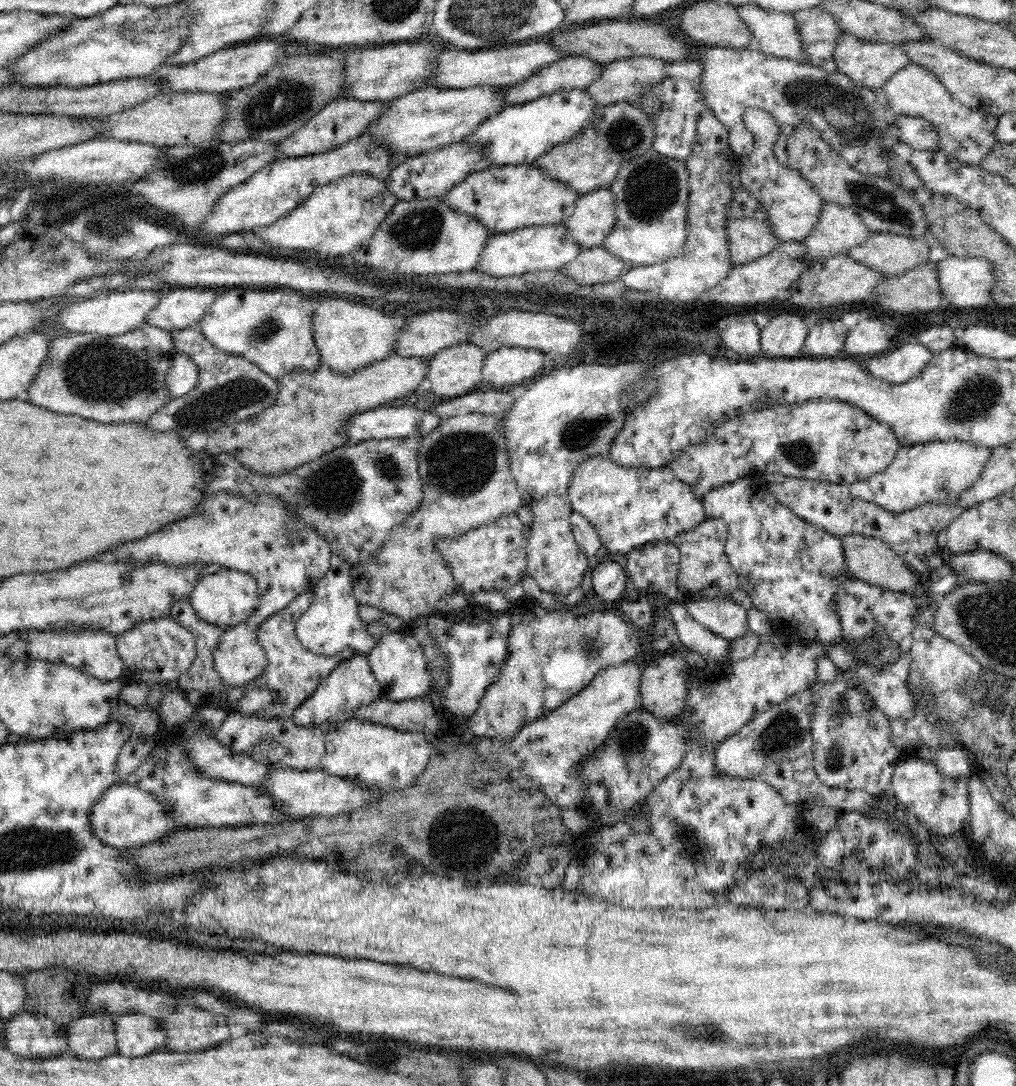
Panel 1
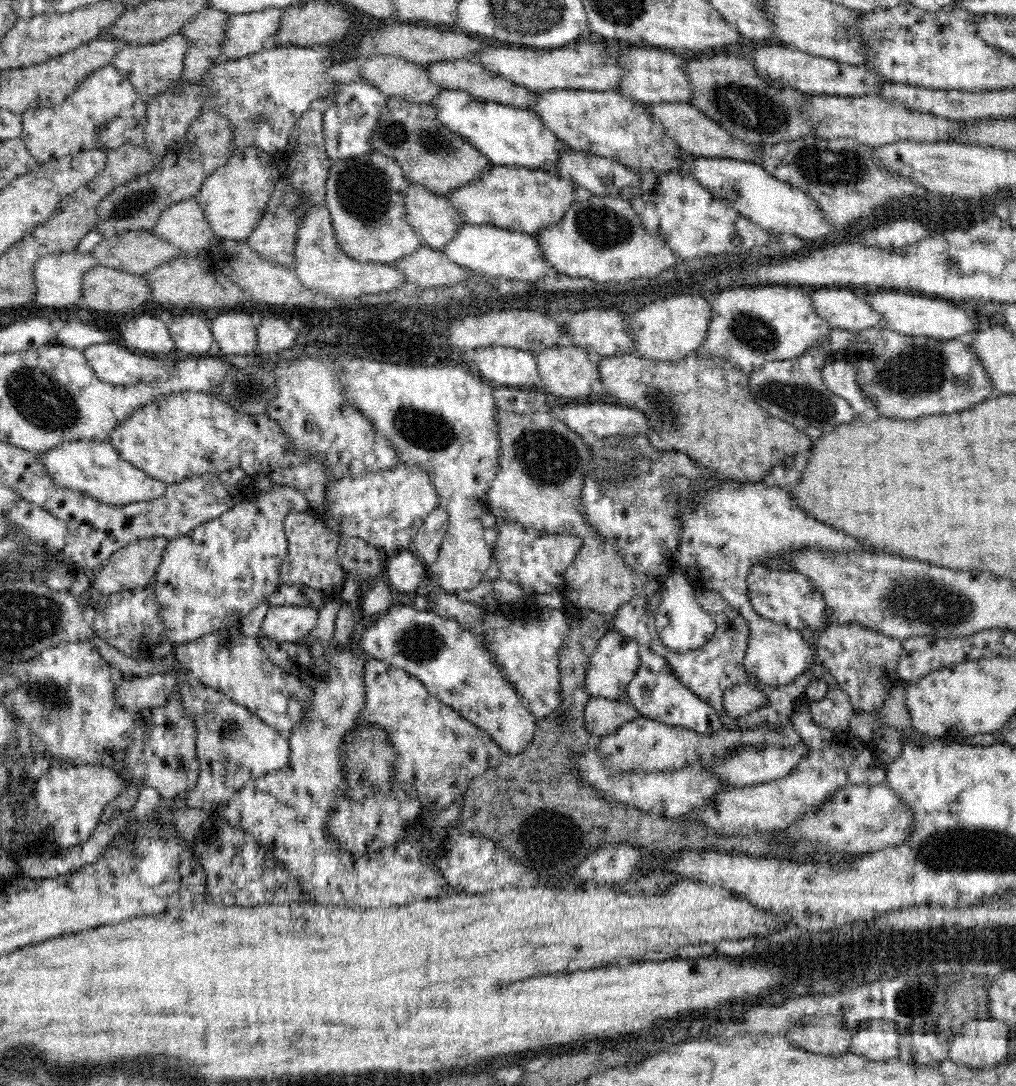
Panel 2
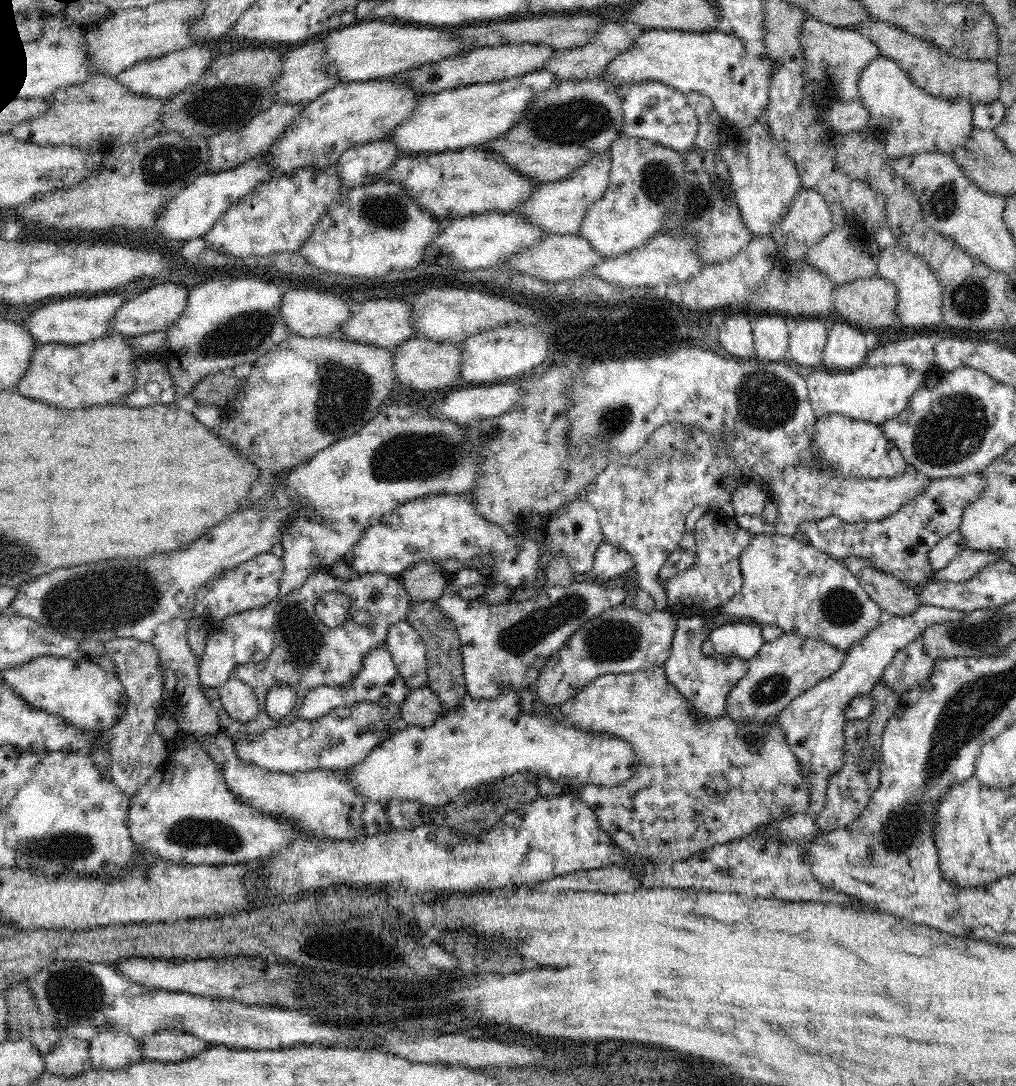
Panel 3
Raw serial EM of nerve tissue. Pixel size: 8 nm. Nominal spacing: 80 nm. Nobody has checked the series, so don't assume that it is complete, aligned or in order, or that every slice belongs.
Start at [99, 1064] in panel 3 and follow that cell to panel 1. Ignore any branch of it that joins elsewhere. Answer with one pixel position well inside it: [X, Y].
[136, 1035]

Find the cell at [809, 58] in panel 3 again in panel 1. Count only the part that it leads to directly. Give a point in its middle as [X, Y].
[872, 65]

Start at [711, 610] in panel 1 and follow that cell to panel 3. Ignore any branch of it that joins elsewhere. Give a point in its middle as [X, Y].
[734, 640]

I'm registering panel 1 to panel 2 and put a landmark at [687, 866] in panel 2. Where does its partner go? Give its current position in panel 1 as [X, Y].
[328, 866]

